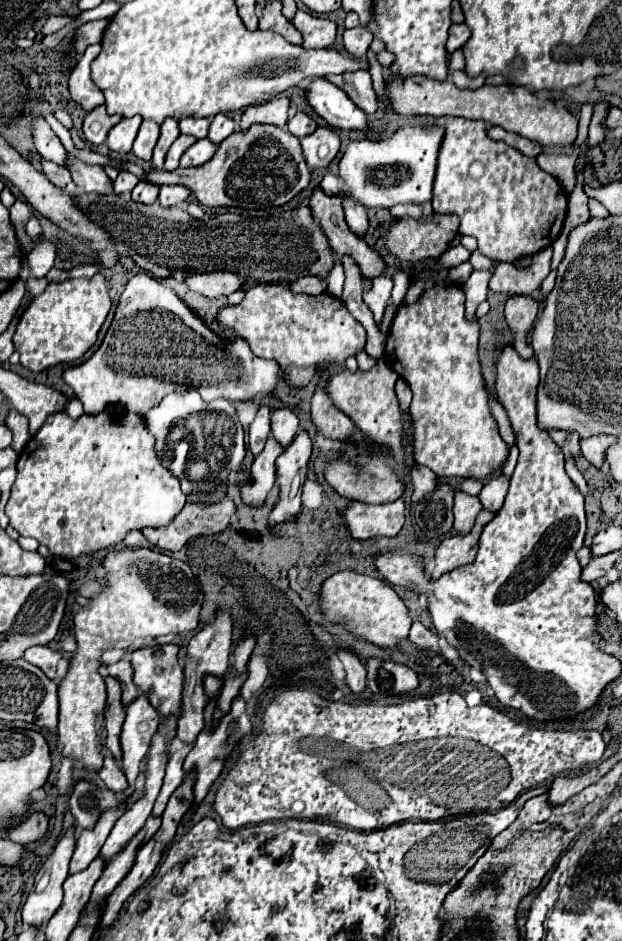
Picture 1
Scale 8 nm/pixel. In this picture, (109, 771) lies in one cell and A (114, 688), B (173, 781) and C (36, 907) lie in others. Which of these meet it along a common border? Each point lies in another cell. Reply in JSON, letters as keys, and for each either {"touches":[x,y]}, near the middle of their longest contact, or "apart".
{"A":{"touches":[115,761]},"B":"apart","C":"apart"}

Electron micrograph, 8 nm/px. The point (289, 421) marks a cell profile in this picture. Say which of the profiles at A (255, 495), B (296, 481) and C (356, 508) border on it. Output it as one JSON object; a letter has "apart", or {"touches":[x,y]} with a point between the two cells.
{"A":{"touches":[277,441]},"B":{"touches":[293,439]},"C":"apart"}

